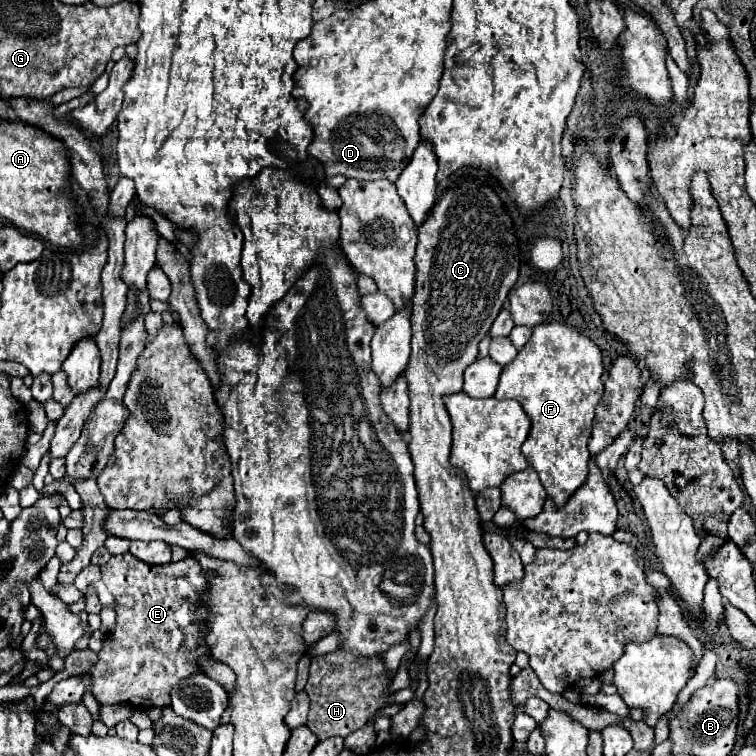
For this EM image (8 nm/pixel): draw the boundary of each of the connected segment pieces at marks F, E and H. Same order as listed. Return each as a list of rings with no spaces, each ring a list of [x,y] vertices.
[[[540,323],[540,327],[534,327],[530,341],[518,351],[516,359],[502,369],[500,383],[494,397],[516,399],[528,413],[532,421],[532,429],[522,445],[522,453],[526,455],[530,465],[538,471],[538,477],[546,493],[554,499],[556,507],[564,507],[568,497],[588,479],[588,461],[590,461],[588,439],[594,421],[594,407],[598,405],[604,393],[604,385],[600,381],[602,373],[604,373],[604,365],[598,345],[586,335],[562,323]]]
[[[130,553],[114,555],[108,563],[100,565],[102,583],[116,597],[116,629],[104,639],[102,649],[98,653],[98,663],[92,665],[86,673],[92,677],[92,695],[100,705],[116,705],[126,703],[138,709],[150,707],[166,707],[170,705],[172,687],[196,673],[200,673],[196,659],[202,655],[210,655],[204,645],[206,627],[204,619],[208,615],[208,607],[204,607],[202,593],[208,585],[212,573],[202,571],[194,557],[186,557],[178,563],[166,565],[148,565],[140,559],[134,559]]]
[[[334,651],[326,655],[312,657],[310,661],[310,677],[304,687],[304,691],[310,697],[310,713],[308,713],[308,729],[312,733],[346,733],[342,737],[348,737],[350,733],[358,731],[360,727],[366,725],[368,717],[380,709],[388,701],[388,677],[386,677],[386,667],[382,657],[372,657],[372,659],[358,659],[352,655],[352,651]]]

